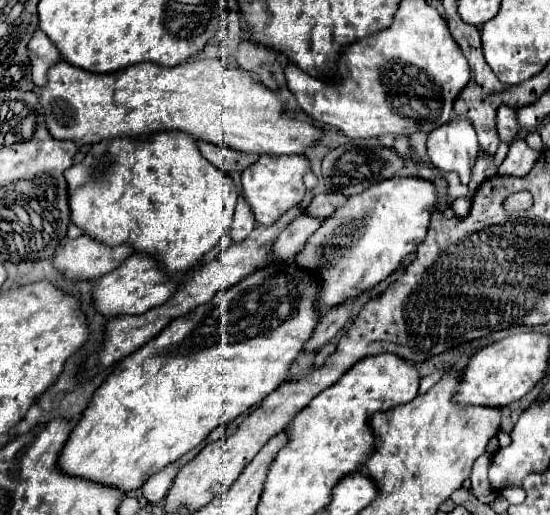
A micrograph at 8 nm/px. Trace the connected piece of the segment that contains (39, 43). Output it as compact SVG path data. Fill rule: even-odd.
M37 28L33 32L29 44L27 44L27 56L31 60L31 76L33 76L33 82L35 82L37 88L41 88L45 84L45 72L47 72L47 68L51 64L55 64L57 60L61 60L59 50L47 38L47 34Z

